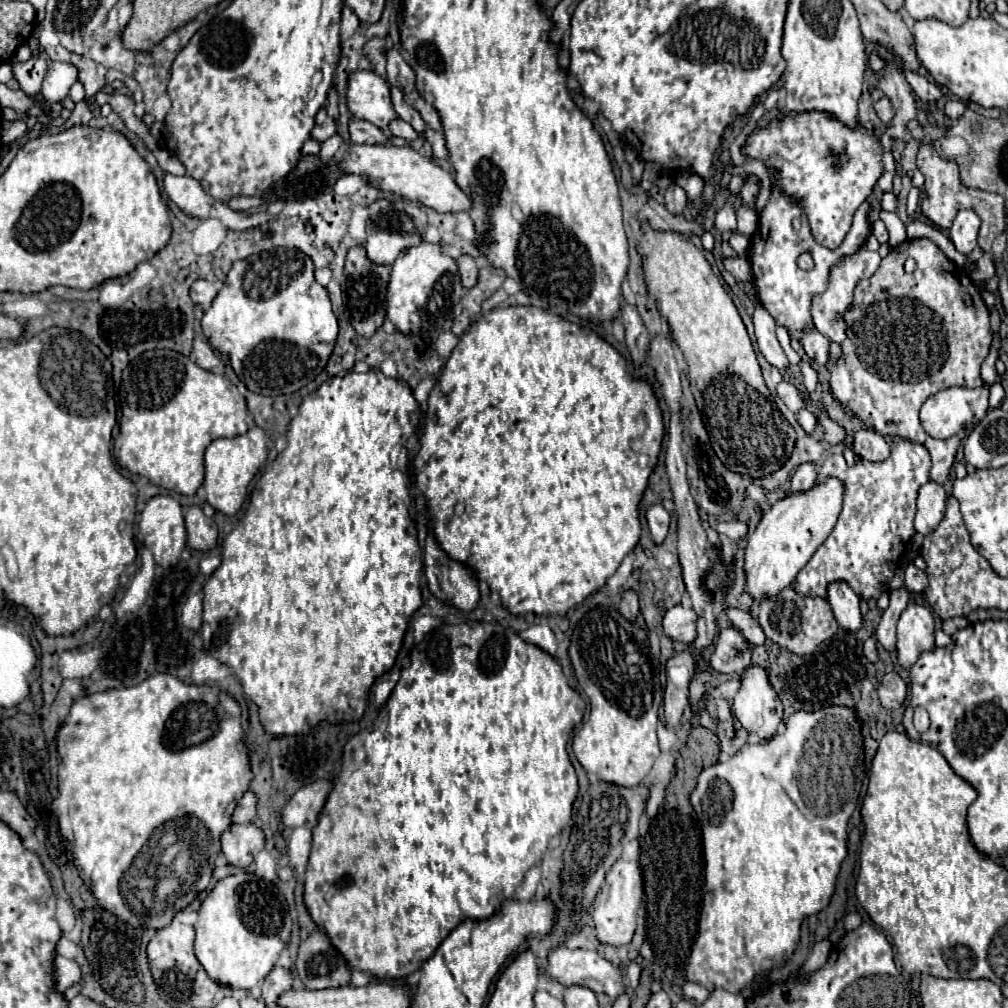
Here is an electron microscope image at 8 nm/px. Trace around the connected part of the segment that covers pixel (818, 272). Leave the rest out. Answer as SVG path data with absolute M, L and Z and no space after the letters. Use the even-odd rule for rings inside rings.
M779 190L771 192L771 198L761 212L759 232L753 238L751 266L753 266L753 278L755 278L757 292L759 292L759 300L761 300L763 308L777 320L777 324L785 326L789 332L803 332L803 330L811 328L811 312L809 312L811 300L815 294L825 290L829 268L841 256L857 252L871 232L867 212L869 212L869 202L861 204L859 210L855 212L853 226L847 232L841 246L835 250L829 250L829 248L817 244L813 238L801 238L801 220L805 222L805 218L801 218L803 214L801 214L799 204L793 204ZM801 252L809 252L813 256L813 262L815 262L813 270L809 270L809 272L799 270L797 258L801 256Z

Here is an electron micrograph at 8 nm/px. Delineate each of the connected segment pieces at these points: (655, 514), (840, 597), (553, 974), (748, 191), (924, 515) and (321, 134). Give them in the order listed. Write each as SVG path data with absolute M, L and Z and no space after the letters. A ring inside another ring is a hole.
M651 504L645 512L645 518L647 518L647 526L651 530L651 536L657 544L661 544L667 536L667 530L669 530L669 512L661 506L661 504Z
M843 580L829 584L827 588L827 602L833 608L833 614L837 618L837 622L845 628L845 630L859 630L861 628L861 612L859 612L859 596L851 590L851 586Z
M555 948L549 954L549 964L545 972L549 974L549 978L561 982L563 986L587 986L593 992L606 993L612 1000L621 995L626 987L623 974L617 966L605 960L599 952L583 948Z
M747 176L747 182L741 190L741 202L747 208L755 208L755 200L757 200L757 194L759 194L759 186L757 186L755 180L757 180L755 176Z
M929 480L927 484L923 484L919 488L919 496L917 496L917 516L915 516L915 530L921 534L931 534L943 514L945 514L945 490L941 484Z
M321 108L315 116L315 128L311 130L311 138L317 142L325 142L327 138L331 138L333 134L337 134L337 124L335 120L331 120L325 112L325 108Z

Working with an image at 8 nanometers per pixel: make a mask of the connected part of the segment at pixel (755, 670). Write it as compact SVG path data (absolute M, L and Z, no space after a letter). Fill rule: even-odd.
M749 666L745 668L745 674L741 678L741 688L735 694L733 700L733 712L743 724L747 732L755 732L761 740L769 740L771 736L777 734L781 720L783 720L783 704L775 692L775 688L769 682L769 670L761 666Z

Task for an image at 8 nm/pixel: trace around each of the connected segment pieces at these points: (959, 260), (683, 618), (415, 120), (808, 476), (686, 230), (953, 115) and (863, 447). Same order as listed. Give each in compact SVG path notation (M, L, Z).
M911 218L909 222L907 222L907 236L913 240L913 238L929 238L929 240L933 240L943 252L945 252L945 256L949 258L949 260L953 260L957 266L961 266L961 268L965 268L967 270L967 256L963 256L961 252L957 252L955 250L955 246L951 244L951 240L939 230L939 228L935 228L933 224L927 224L927 222L921 222L921 220L915 220L915 218Z
M681 604L669 608L665 612L665 634L675 640L675 642L683 642L683 644L691 644L697 636L695 630L695 622L697 622L697 614L693 612L693 608L683 608Z
M395 86L391 88L391 102L393 102L393 108L395 108L395 112L399 114L399 118L401 118L401 120L409 122L417 132L427 130L427 124L421 120L419 112L403 100L403 92L401 92L399 88L395 88Z
M805 462L795 470L791 478L791 490L807 490L815 484L815 480L817 480L817 466L813 462Z
M650 198L648 203L641 208L639 216L649 220L651 226L657 228L657 230L671 230L680 232L682 235L699 237L704 233L704 230L696 221L687 221L682 214L675 216L670 214L666 207L659 204L654 198Z
M949 100L945 104L945 114L949 116L949 120L957 120L965 112L965 108L967 108L967 104L963 100Z
M863 428L859 432L853 434L855 444L853 444L853 452L859 458L865 458L869 462L883 462L889 456L889 444L885 442L885 438L869 428Z

